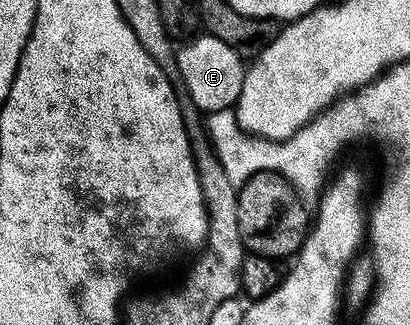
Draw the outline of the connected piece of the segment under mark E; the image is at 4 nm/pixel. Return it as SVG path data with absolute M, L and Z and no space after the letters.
M208 32L198 33L186 42L189 43L182 50L180 47L176 56L177 74L189 93L188 101L206 115L236 107L247 69L246 63L241 63L242 55L239 51L231 48L231 44L223 44L223 40Z

